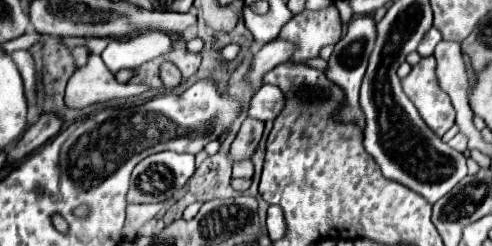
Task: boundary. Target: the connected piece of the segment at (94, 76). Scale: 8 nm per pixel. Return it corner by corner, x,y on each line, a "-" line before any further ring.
90,55
84,67
78,67
65,90
65,104
72,109
84,109
94,103
104,103
120,97
132,97
146,91
146,85
118,83
106,69
100,55

